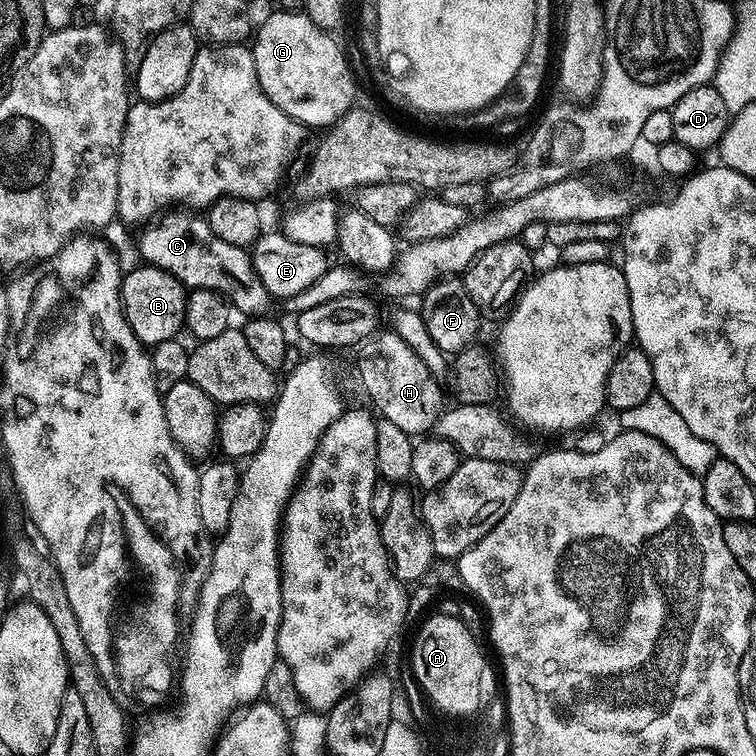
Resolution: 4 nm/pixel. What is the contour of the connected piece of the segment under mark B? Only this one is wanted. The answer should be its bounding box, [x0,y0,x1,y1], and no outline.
[120,266,188,346]

